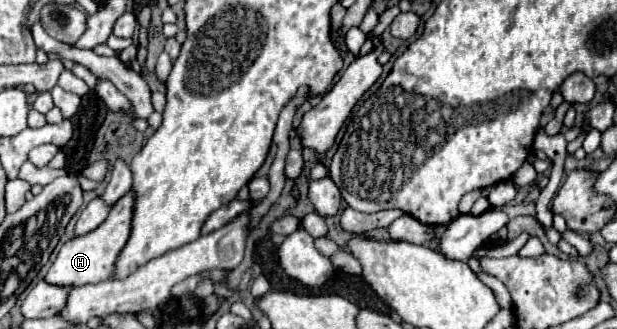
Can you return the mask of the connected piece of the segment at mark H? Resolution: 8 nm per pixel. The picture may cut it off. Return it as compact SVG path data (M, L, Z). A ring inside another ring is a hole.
M133 192L125 194L125 198L121 198L111 208L107 220L101 226L97 226L93 232L81 238L73 238L63 244L53 266L45 274L45 282L53 286L85 286L85 284L109 280L113 274L113 262L117 260L117 254L123 250L129 238L131 216L133 216Z

